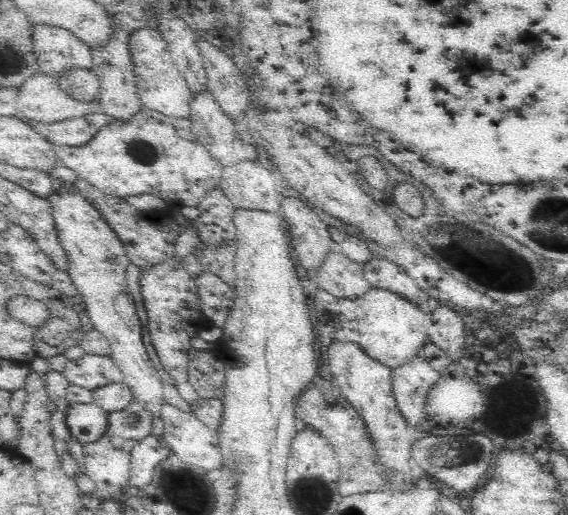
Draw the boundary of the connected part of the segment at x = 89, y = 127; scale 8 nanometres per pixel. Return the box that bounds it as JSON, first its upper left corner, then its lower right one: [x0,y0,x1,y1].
[23,113,110,147]

